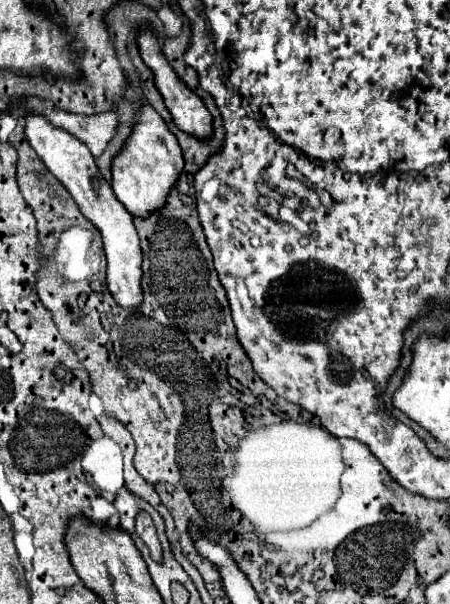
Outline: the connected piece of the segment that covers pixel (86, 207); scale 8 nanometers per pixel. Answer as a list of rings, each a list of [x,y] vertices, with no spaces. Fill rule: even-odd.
[[[26,114],[24,116],[24,134],[28,144],[36,150],[44,166],[66,186],[66,190],[72,194],[76,204],[80,206],[80,212],[100,230],[104,238],[104,252],[108,258],[108,290],[116,298],[116,302],[124,308],[138,306],[142,302],[142,290],[140,290],[140,240],[136,234],[136,228],[132,224],[132,214],[124,208],[124,204],[116,198],[112,186],[104,180],[100,174],[94,156],[86,148],[84,142],[80,142],[76,136],[68,134],[62,128],[56,128],[52,122],[48,122],[40,114]]]

